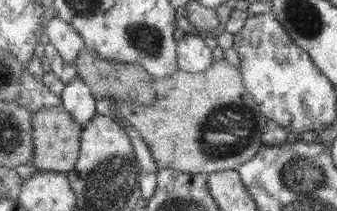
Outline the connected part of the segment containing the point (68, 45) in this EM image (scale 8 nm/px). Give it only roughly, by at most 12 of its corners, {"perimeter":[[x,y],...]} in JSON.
{"perimeter":[[58,16],[47,22],[49,43],[75,67],[86,48],[80,33]]}

